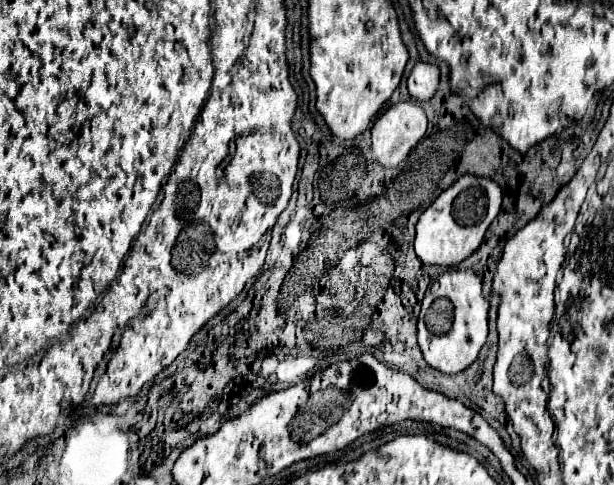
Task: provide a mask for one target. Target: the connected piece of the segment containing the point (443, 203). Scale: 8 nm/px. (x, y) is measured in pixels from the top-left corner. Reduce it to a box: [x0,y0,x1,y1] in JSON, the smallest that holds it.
[415,176,501,268]

